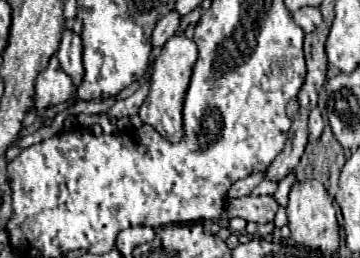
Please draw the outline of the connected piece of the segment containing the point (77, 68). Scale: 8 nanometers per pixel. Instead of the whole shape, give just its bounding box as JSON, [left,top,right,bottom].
[56,28,84,84]

